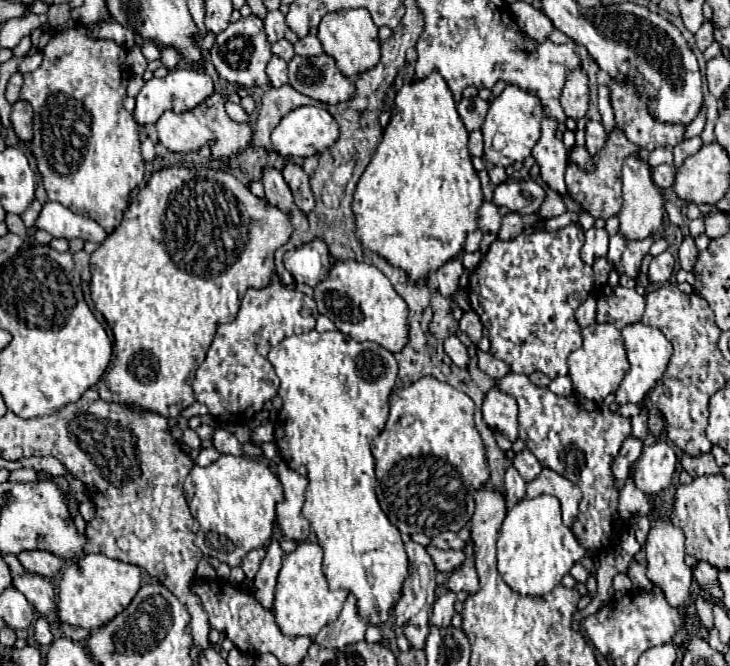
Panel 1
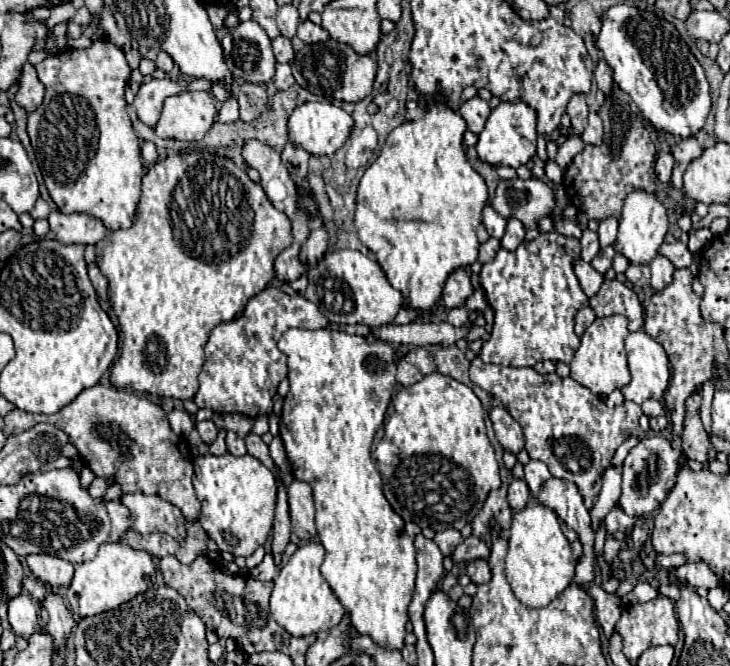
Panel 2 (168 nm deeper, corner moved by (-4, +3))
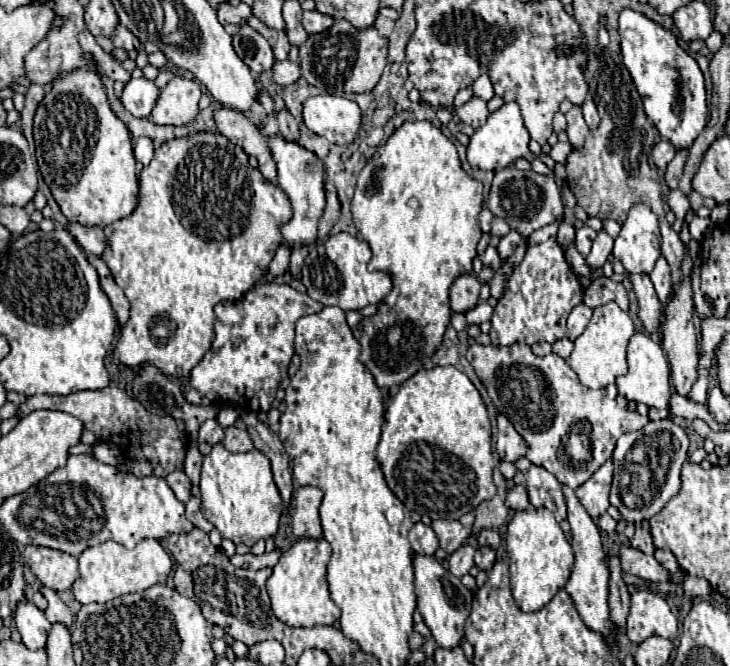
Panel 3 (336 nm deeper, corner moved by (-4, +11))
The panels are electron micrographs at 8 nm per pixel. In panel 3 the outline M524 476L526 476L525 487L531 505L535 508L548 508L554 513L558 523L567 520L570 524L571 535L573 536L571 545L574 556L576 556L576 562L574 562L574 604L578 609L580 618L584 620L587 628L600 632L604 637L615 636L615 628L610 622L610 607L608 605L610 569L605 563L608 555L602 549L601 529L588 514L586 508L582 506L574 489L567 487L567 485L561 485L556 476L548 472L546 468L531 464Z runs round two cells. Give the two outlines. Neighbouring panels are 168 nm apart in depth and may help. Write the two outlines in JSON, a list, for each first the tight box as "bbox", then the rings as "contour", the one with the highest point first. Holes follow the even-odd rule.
[{"bbox":[524,466,568,523],"contour":[[[531,466],[524,474],[528,499],[535,508],[543,507],[554,513],[558,523],[567,520],[568,507],[561,490],[561,483],[556,476],[542,466]]]},{"bbox":[561,485,615,638],"contour":[[[561,485],[561,490],[568,507],[567,522],[570,524],[573,536],[571,545],[574,556],[576,556],[576,562],[574,562],[574,604],[587,628],[600,632],[606,638],[613,637],[615,636],[615,628],[610,622],[610,607],[608,605],[610,569],[605,563],[608,555],[602,549],[603,542],[600,538],[602,531],[578,500],[574,489],[567,487],[567,485]]]}]

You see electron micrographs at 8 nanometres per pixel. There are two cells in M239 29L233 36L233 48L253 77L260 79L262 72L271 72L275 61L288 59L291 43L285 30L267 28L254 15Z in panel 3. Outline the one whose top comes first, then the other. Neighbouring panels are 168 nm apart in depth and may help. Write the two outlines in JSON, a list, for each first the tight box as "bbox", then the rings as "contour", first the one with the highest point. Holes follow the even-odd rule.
[{"bbox":[247,16,291,61],"contour":[[[249,16],[247,18],[248,26],[255,28],[261,32],[262,35],[270,43],[270,47],[272,47],[272,51],[274,54],[275,61],[287,60],[291,48],[291,43],[288,39],[288,35],[286,35],[285,30],[274,30],[272,28],[267,28],[265,24],[262,24],[258,18],[253,16]]]},{"bbox":[233,23,275,79],"contour":[[[248,23],[240,26],[238,33],[233,36],[233,48],[238,58],[248,66],[253,77],[260,79],[262,72],[270,73],[275,63],[270,43],[255,28]]]}]

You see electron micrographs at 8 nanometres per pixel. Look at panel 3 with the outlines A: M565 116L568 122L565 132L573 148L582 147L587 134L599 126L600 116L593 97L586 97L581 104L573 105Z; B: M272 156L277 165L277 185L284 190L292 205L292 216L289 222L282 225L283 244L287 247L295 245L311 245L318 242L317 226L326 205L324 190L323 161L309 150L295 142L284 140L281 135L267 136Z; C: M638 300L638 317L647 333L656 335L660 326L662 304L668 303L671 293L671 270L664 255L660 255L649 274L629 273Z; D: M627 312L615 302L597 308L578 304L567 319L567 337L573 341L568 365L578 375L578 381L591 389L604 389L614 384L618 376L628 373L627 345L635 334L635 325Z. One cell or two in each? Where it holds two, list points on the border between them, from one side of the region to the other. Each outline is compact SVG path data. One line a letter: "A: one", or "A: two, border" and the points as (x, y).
A: two, border (580, 104), (583, 120), (591, 130)
B: one
C: two, border (649, 275), (649, 280), (655, 294), (662, 303)
D: two, border (593, 308), (585, 328), (572, 340)

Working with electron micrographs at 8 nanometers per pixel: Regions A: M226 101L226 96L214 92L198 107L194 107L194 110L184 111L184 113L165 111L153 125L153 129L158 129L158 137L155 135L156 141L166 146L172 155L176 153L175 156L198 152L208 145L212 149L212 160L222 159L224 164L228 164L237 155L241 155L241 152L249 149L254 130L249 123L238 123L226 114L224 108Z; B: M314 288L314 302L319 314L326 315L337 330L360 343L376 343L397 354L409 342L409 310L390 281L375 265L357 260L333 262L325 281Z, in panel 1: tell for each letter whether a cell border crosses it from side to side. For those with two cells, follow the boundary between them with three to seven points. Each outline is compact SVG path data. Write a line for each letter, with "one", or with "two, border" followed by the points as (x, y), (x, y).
A: one
B: one

